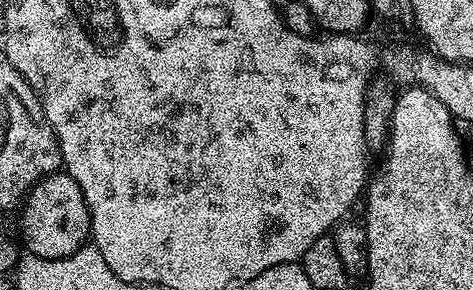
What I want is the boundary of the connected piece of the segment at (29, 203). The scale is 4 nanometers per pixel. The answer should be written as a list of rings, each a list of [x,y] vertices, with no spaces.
[[[46,175],[26,192],[20,208],[20,239],[29,254],[41,259],[62,259],[76,253],[90,238],[88,205],[80,185],[70,175]]]

